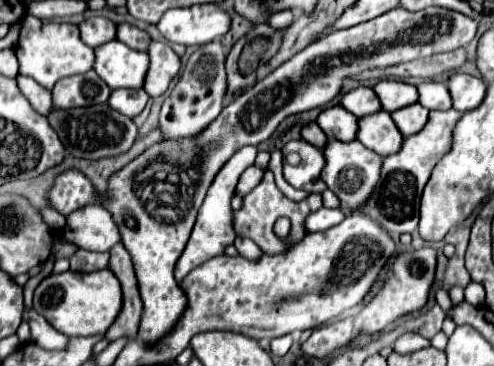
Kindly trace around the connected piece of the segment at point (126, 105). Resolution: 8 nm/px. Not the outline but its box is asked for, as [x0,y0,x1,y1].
[109,89,149,119]

